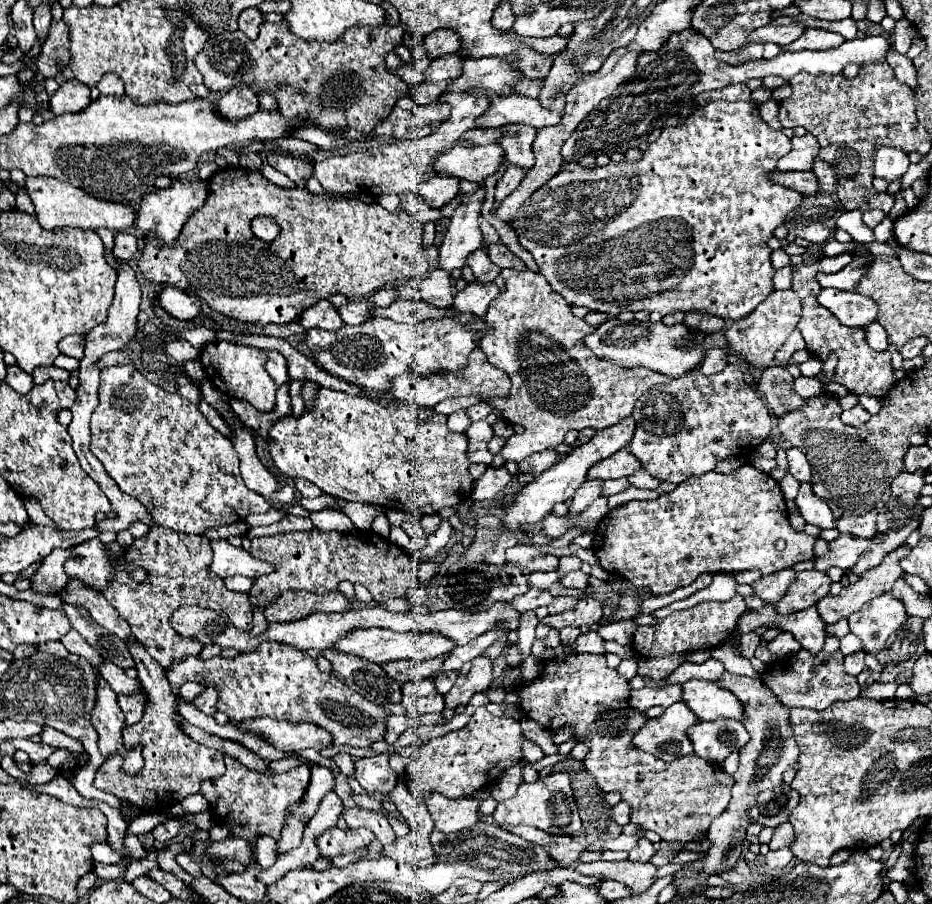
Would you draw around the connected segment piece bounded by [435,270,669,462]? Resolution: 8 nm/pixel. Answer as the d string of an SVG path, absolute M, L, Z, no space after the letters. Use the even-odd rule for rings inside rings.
M503 270L501 276L505 278L505 290L489 304L485 324L491 330L483 336L481 350L495 368L509 374L513 386L505 398L449 398L435 406L435 410L447 416L477 402L487 402L507 422L521 424L525 432L511 436L501 450L505 460L521 462L535 452L555 448L563 444L569 430L589 426L603 430L617 424L633 412L633 404L643 392L669 382L667 376L647 368L619 368L617 364L599 360L583 344L583 336L595 332L595 328L583 318L575 318L565 298L539 272Z

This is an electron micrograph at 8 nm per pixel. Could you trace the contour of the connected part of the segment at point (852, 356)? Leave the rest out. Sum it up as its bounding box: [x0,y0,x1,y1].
[791,254,895,396]

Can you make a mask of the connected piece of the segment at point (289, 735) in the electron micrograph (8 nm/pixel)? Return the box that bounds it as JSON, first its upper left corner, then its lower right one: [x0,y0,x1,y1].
[239,718,333,750]

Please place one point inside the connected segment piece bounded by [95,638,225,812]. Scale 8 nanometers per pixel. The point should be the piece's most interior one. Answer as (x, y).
(175, 766)

